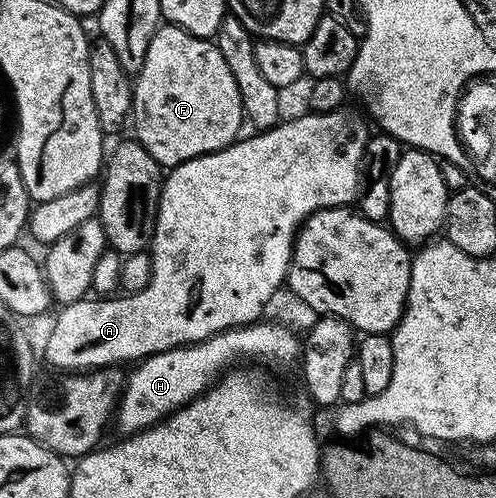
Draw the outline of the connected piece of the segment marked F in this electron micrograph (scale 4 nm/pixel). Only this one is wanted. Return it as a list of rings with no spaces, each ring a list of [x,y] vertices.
[[[162,24],[151,39],[151,47],[147,47],[147,59],[143,59],[143,67],[136,73],[132,87],[131,129],[133,125],[137,142],[147,147],[161,166],[181,165],[204,153],[218,153],[238,140],[237,132],[243,126],[239,87],[235,87],[235,75],[231,75],[212,40],[191,35],[177,25]]]

